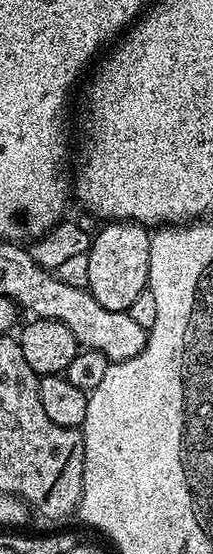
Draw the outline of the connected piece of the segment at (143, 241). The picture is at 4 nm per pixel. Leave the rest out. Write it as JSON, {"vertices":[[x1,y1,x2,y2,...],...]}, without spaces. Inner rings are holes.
{"vertices":[[107,221,103,226,106,227,98,235,95,233,91,237,90,248,85,253,88,260,88,280,85,289,89,290,92,296,96,296,96,300,100,300,100,304,104,304,104,308,129,311,130,305,136,300,136,296,140,296,140,292,148,289,151,231,147,227,141,226,139,222]]}

